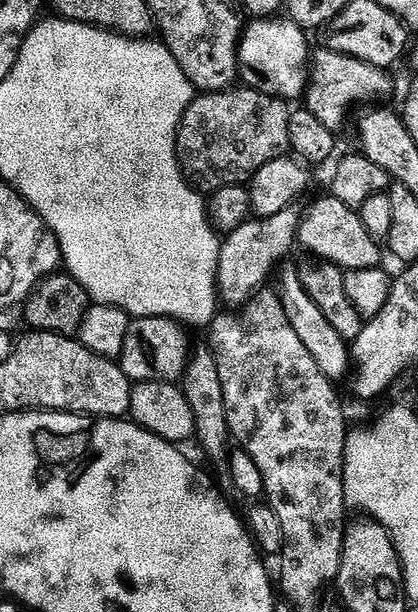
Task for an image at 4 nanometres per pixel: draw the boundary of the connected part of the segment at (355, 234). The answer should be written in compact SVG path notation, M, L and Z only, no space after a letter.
M333 198L326 199L317 201L304 216L301 216L298 221L298 243L303 243L315 255L312 257L328 264L335 264L347 272L380 267L380 247L365 230L358 211L345 206L345 202L337 202Z

